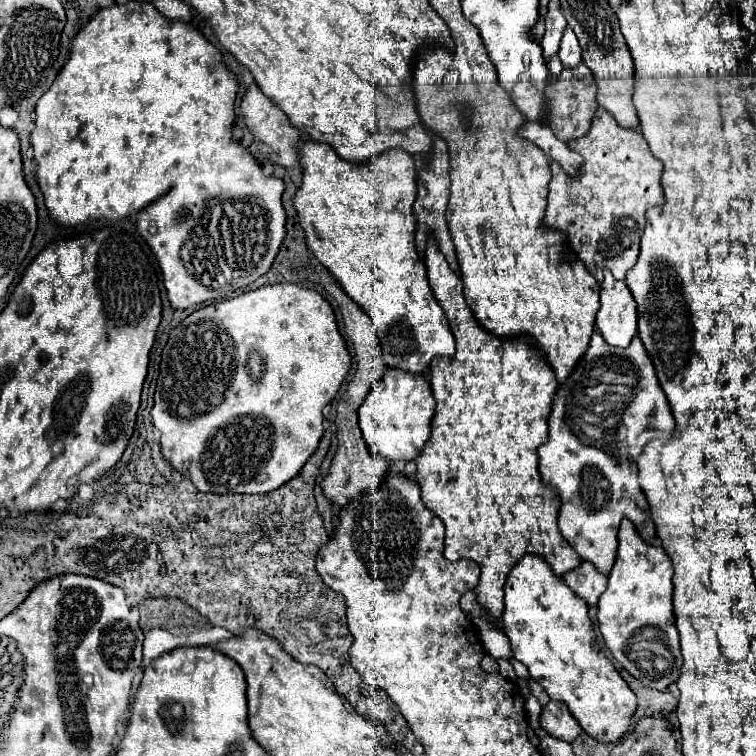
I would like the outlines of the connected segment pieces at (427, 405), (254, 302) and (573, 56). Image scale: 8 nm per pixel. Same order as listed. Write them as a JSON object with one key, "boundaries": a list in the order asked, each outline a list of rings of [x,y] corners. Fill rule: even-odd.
{"boundaries":[[[[388,367],[384,377],[364,397],[358,409],[358,425],[364,433],[366,445],[372,453],[390,461],[414,459],[430,435],[430,421],[434,417],[434,397],[424,375]]],[[[278,283],[278,285],[266,285],[256,291],[242,293],[234,299],[226,299],[208,307],[202,307],[188,315],[178,327],[170,331],[168,343],[162,351],[162,363],[160,363],[160,375],[156,381],[156,393],[154,393],[154,407],[152,407],[152,423],[160,431],[160,447],[162,457],[168,465],[174,467],[176,473],[188,477],[198,491],[204,493],[250,493],[250,495],[264,495],[270,493],[284,483],[288,483],[292,477],[298,475],[302,465],[310,459],[310,455],[316,451],[320,437],[324,433],[322,429],[322,409],[334,399],[338,393],[344,377],[350,371],[350,355],[346,351],[346,343],[342,335],[338,333],[336,317],[328,301],[314,289],[300,287],[294,283]],[[268,423],[270,423],[270,455],[268,455]]],[[[570,27],[564,29],[558,57],[560,57],[564,67],[578,67],[578,65],[582,65],[582,49],[580,49],[580,43],[578,43],[578,39],[576,39],[576,35],[574,35],[574,31]]]]}

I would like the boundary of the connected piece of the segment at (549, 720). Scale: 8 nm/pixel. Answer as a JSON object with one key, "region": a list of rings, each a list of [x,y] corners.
{"region":[[[550,701],[546,707],[542,707],[542,715],[540,715],[540,725],[558,739],[564,739],[568,743],[572,743],[580,733],[582,727],[580,723],[576,723],[574,715],[568,711],[568,707],[564,707],[564,703],[560,701]]]}

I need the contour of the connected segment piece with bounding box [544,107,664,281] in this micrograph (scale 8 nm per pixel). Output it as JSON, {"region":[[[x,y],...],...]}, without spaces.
{"region":[[[602,107],[596,111],[588,135],[568,141],[568,147],[578,151],[584,163],[576,177],[566,175],[558,163],[550,163],[552,181],[544,219],[546,227],[556,227],[568,235],[570,247],[598,281],[604,267],[608,267],[616,279],[624,279],[626,271],[634,267],[638,259],[646,209],[662,205],[664,201],[660,187],[662,163],[650,153],[642,133],[620,127]]]}

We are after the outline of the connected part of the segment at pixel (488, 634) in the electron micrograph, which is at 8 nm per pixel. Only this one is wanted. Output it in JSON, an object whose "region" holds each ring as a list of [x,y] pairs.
{"region":[[[476,619],[474,621],[480,629],[480,637],[482,637],[482,643],[486,647],[486,651],[492,655],[492,657],[504,657],[508,659],[512,653],[510,653],[510,647],[508,647],[508,637],[504,635],[504,631],[500,627],[494,627],[490,625],[486,619]]]}

